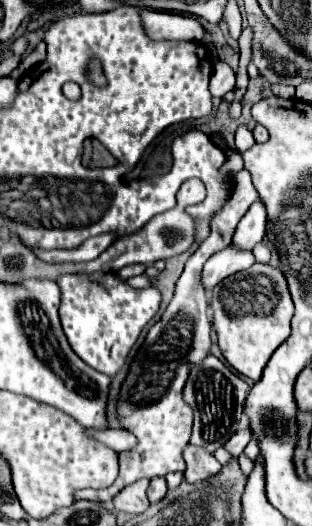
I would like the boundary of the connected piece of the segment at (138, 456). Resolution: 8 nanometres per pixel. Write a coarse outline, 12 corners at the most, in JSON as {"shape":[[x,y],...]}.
{"shape":[[234,176],[120,390],[138,438],[104,488],[186,470],[194,412],[182,390],[210,354],[202,266],[232,244],[258,192]]}

